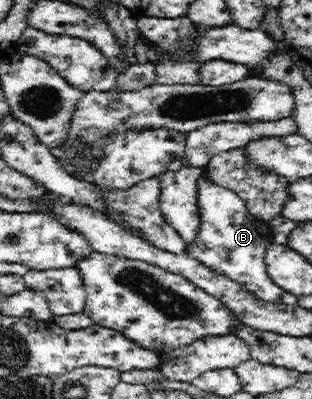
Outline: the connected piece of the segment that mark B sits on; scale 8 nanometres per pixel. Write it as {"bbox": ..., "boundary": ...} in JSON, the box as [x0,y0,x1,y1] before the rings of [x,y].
{"bbox":[186,173,296,303],"boundary":[[[205,173],[197,180],[196,188],[200,224],[197,237],[186,248],[189,256],[245,286],[263,301],[296,303],[296,297],[277,287],[265,270],[263,254],[265,248],[274,242],[269,222],[251,214],[245,202],[233,190],[213,183]]]}

